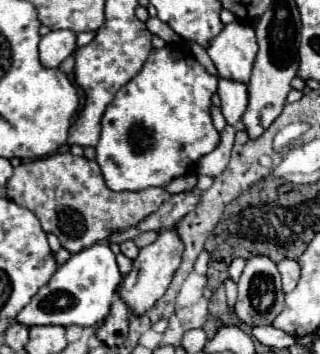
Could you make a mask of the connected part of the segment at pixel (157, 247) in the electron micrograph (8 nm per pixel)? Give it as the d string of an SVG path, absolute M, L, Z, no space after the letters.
M170 228L166 232L162 232L158 236L158 240L146 248L140 248L138 258L134 260L134 266L130 270L130 274L124 278L122 288L120 288L120 298L126 302L130 314L146 314L146 310L150 310L150 306L154 306L154 302L158 302L158 298L162 298L162 294L166 292L176 268L180 266L180 256L182 256L184 244L180 242L180 238L176 236L176 230Z

